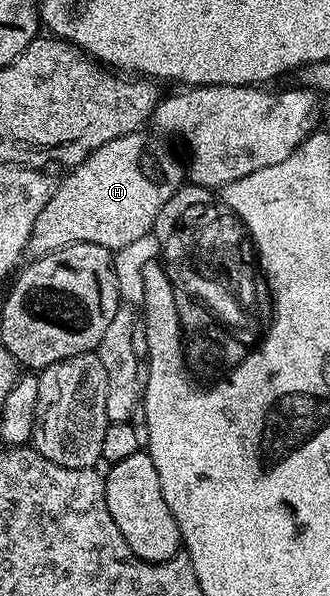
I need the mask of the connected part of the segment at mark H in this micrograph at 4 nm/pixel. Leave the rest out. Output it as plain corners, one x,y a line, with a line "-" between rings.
135,132
128,136
120,136
116,140
108,140
96,152
92,152
79,166
73,167
62,183
53,187
48,204
36,216
32,224
30,239
26,245
26,254
34,258
42,258
45,254
56,252
72,244
96,244
108,248
111,252
124,249
132,240
140,240
140,236
151,233
156,224
156,216
160,216
160,208
168,204
168,200
184,182
184,166
177,162
158,142
150,142
146,132

